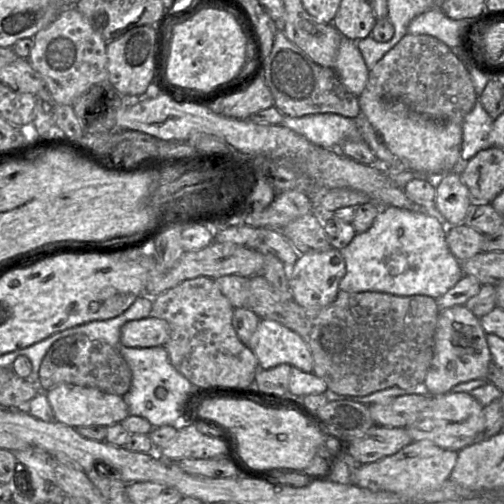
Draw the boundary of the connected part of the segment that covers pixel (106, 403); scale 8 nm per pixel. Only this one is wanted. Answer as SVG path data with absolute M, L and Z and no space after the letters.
M60 384L46 391L54 420L70 427L111 426L121 423L129 416L129 409L120 395L106 393L97 388L74 384Z

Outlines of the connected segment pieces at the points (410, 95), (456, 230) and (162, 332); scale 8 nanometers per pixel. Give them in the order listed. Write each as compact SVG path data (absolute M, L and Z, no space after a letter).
M427 34L404 35L369 70L366 88L378 98L403 103L412 111L443 122L463 122L477 101L470 73L450 48Z
M465 223L447 226L447 245L460 262L480 253L482 241L483 234Z
M148 317L129 321L121 328L121 343L130 348L149 348L164 346L170 338L170 326L167 321Z

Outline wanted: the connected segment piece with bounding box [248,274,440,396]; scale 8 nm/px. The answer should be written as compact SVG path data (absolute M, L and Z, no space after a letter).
M257 274L250 277L250 296L248 299L248 308L255 312L255 314L258 315L260 319L274 320L300 335L308 345L312 354L312 373L318 378L322 379L326 383L328 389L332 392L338 395L349 396L367 396L374 392L392 387L408 389L420 383L423 383L427 372L431 366L434 354L434 334L440 312L437 306L436 299L426 295L396 296L382 292L366 291L350 293L347 291L340 290L338 291L335 300L328 306L321 308L306 308L296 303L293 299L282 300L279 294L274 290L273 286L267 281L267 279L262 274Z

